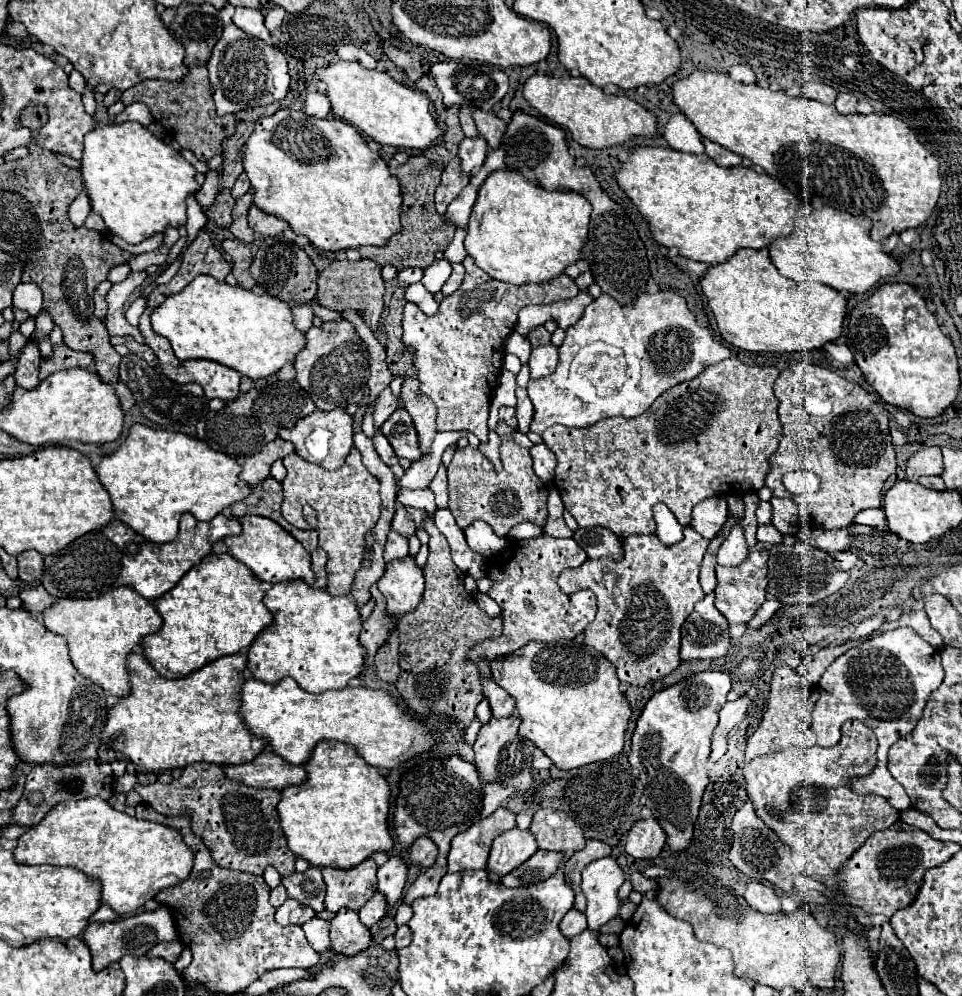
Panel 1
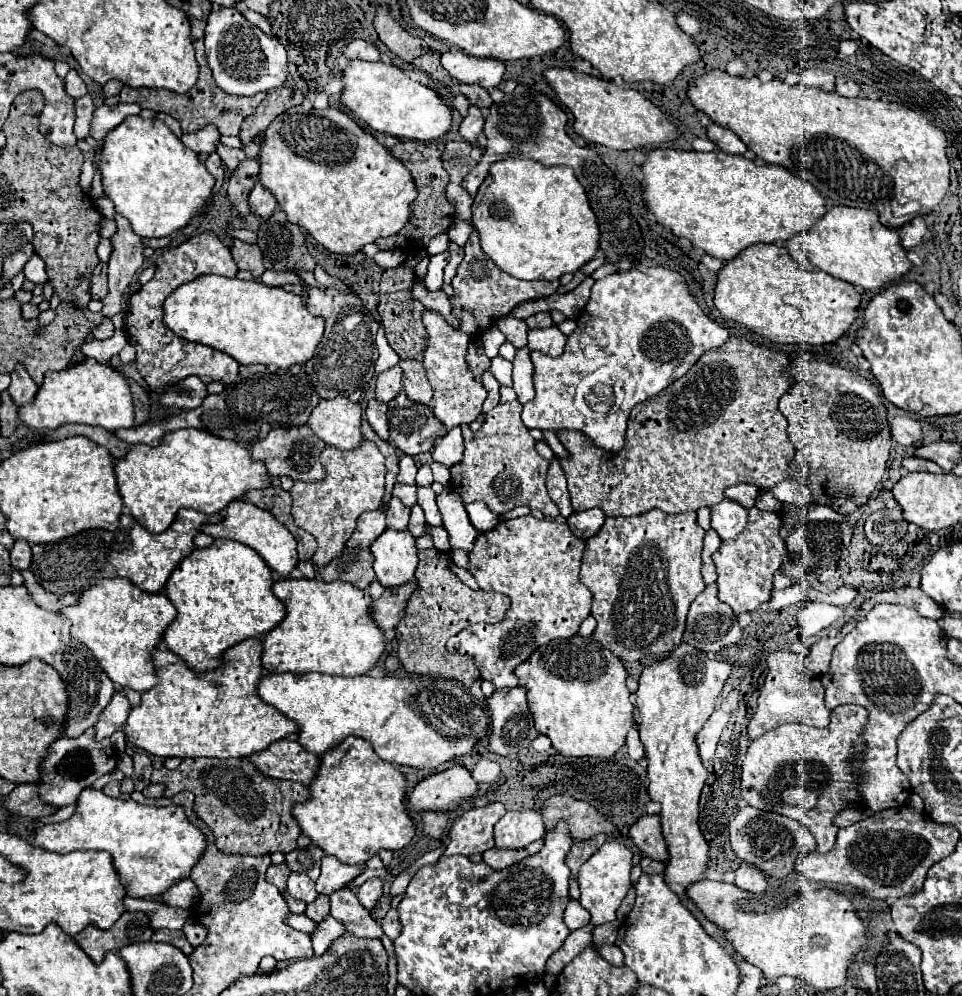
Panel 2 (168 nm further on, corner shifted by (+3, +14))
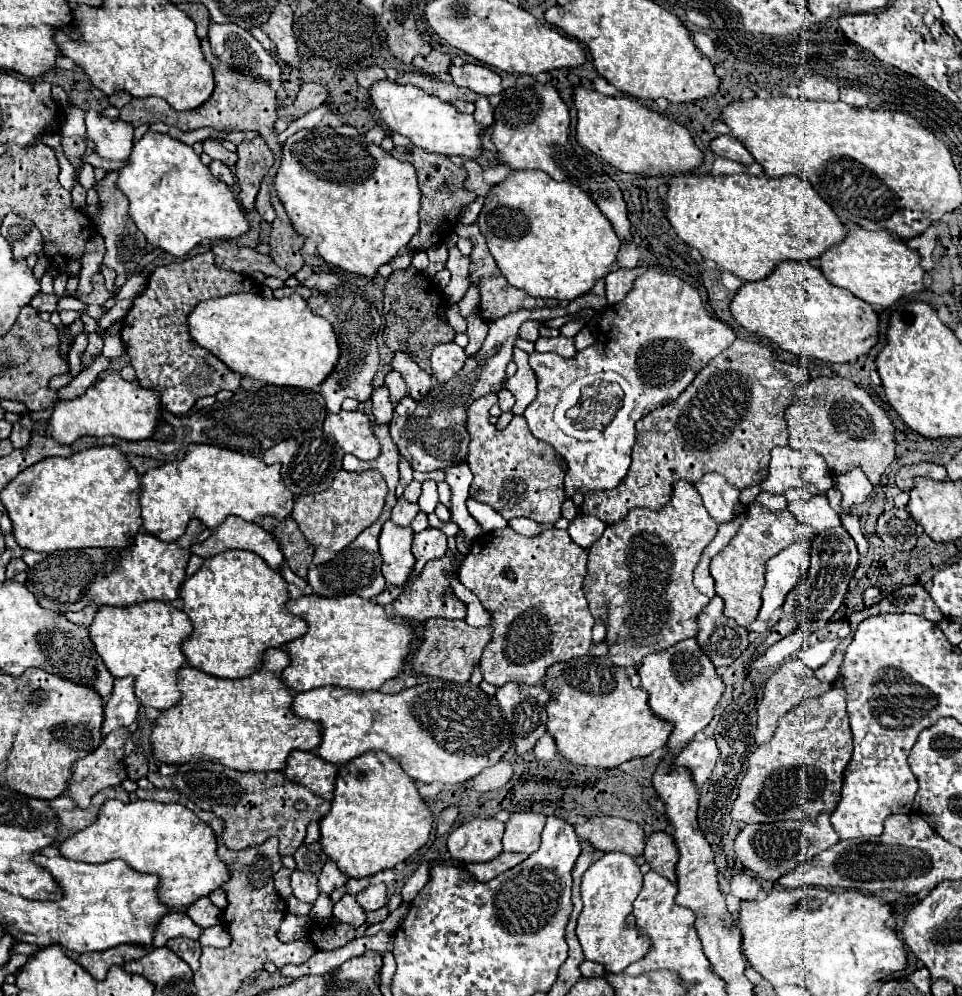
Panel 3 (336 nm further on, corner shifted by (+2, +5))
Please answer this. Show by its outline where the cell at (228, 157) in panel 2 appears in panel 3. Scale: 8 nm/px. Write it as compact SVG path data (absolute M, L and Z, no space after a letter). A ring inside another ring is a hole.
M206 140L206 142L204 142L204 152L206 152L212 160L226 162L226 166L230 166L230 168L234 168L234 164L236 164L236 154L234 154L234 152L228 152L218 140Z

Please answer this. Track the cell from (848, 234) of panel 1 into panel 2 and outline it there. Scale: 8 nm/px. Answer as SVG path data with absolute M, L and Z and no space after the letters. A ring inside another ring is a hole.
M835 205L827 209L809 231L787 239L785 247L795 261L805 257L817 269L863 289L881 289L911 269L911 261L907 261L905 249L899 243L897 229L883 227L877 213L871 209Z

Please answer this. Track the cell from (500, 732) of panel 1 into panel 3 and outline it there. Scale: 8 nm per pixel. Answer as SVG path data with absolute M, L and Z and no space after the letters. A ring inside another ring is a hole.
M508 682L498 688L496 700L512 724L512 734L516 742L516 752L524 754L534 748L536 740L546 732L546 704L552 698L552 692L544 684L520 684Z

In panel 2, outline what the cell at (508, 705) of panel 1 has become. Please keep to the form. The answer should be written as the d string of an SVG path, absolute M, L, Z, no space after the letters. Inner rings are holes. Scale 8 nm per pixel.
M531 515L501 521L495 529L481 533L475 541L473 551L469 553L469 571L477 579L481 589L499 591L511 599L511 609L505 613L505 619L495 625L475 623L465 627L461 633L453 635L447 641L447 649L451 653L467 655L475 661L475 667L481 673L481 679L491 681L497 689L517 687L519 681L513 675L515 665L523 663L539 645L557 639L571 637L579 631L579 625L589 617L591 611L591 591L579 581L579 565L583 555L585 541L575 537L565 523L555 523L547 519L535 519Z

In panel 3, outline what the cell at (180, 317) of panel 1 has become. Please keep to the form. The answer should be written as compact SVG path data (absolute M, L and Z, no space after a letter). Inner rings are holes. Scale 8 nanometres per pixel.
M258 294L212 298L192 310L188 326L192 340L218 356L228 368L276 386L314 390L332 374L340 358L338 336L332 324L314 314L298 294L280 300Z

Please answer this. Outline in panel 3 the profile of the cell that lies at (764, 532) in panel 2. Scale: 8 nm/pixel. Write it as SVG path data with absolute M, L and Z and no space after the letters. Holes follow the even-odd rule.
M756 500L750 502L748 516L740 524L740 530L728 542L728 546L722 548L710 562L710 574L716 584L716 594L726 604L724 614L728 618L734 618L740 626L748 626L752 620L756 620L756 614L760 610L760 590L764 586L764 566L768 558L776 556L792 542L806 542L810 546L814 538L816 538L814 528L796 520L790 514L790 510L770 512Z

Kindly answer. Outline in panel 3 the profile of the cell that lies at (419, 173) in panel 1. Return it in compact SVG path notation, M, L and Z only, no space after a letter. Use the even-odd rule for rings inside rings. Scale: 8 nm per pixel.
M412 144L408 146L394 146L390 150L390 154L398 160L406 160L410 162L416 172L418 172L418 182L420 182L420 190L422 190L422 210L420 210L420 230L418 234L410 240L410 248L422 248L426 250L426 246L434 246L444 242L444 238L452 232L452 228L458 222L460 210L470 204L472 200L476 200L476 194L472 194L470 190L464 188L464 180L466 180L466 170L464 166L454 164L450 158L446 156L438 156L438 154L430 154L424 152Z

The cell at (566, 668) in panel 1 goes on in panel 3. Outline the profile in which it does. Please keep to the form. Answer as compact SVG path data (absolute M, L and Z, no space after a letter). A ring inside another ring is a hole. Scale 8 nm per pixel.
M586 654L584 658L574 658L572 662L554 664L548 668L544 686L548 686L548 690L552 690L554 694L546 710L548 734L556 740L558 752L572 764L618 768L628 760L650 756L654 750L664 748L668 742L668 736L672 732L672 722L656 718L656 714L648 706L648 694L642 688L634 688L628 676L624 672L618 672L616 666L606 656L590 658L590 654Z

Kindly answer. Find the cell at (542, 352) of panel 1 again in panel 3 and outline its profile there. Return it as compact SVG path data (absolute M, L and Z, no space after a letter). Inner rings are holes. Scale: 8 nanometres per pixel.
M558 336L558 338L538 338L536 340L536 350L538 352L556 352L564 358L572 358L576 354L574 348L574 340L566 338L566 336Z

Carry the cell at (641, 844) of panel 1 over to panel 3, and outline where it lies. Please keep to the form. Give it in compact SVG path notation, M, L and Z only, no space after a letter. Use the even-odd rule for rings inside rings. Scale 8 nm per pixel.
M666 832L650 834L646 840L644 858L652 866L652 870L656 870L664 878L668 878L672 884L676 882L674 870L678 864L678 848L676 848L674 838L670 834L666 834Z

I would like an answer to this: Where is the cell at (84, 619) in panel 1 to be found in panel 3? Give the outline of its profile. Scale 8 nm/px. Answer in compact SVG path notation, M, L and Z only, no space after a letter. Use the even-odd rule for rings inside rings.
M158 600L124 608L102 606L88 632L100 658L114 678L136 678L134 692L142 706L168 710L180 702L182 696L178 688L178 670L184 668L186 662L186 656L182 654L182 642L192 634L192 620L186 612Z

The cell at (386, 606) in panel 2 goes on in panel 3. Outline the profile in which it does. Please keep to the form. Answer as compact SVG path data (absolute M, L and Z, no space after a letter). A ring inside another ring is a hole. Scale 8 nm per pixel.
M448 550L442 558L438 560L430 560L422 574L414 578L412 584L406 586L406 590L394 600L394 614L396 618L402 618L402 620L418 620L418 622L424 622L428 618L466 618L466 604L460 602L456 596L454 596L454 590L450 586L450 580L446 578L446 574L452 574L456 576L456 566L452 564L454 556L452 552Z

